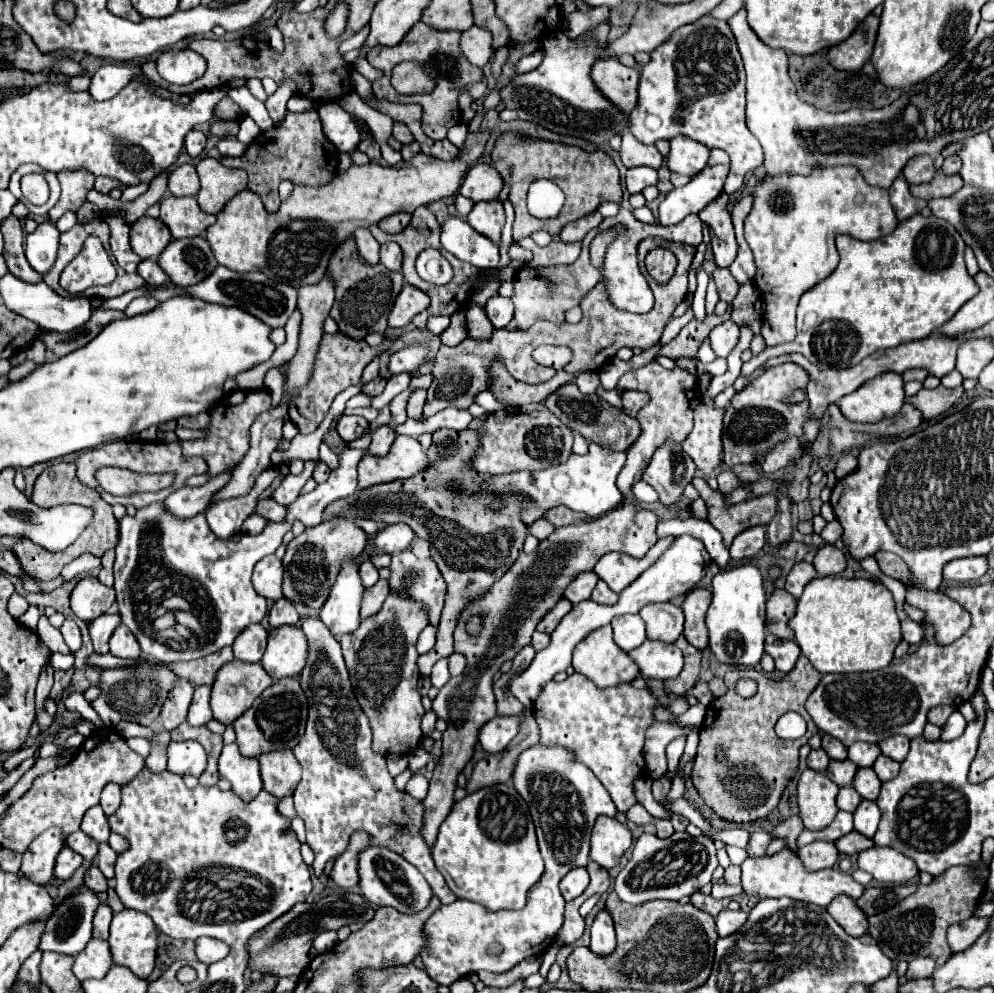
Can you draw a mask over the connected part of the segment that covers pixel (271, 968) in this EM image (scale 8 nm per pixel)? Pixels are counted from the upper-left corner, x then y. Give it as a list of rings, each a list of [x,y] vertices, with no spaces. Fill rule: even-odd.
[[[352,893],[352,905],[350,905],[350,895],[328,895],[314,903],[308,901],[298,903],[288,913],[284,913],[268,927],[264,927],[260,933],[256,933],[252,939],[248,939],[248,953],[250,953],[248,967],[252,971],[276,977],[290,977],[290,975],[300,977],[310,963],[308,949],[312,947],[312,941],[320,931],[340,929],[342,925],[352,925],[352,923],[366,923],[374,917],[374,913],[376,913],[374,907],[366,903],[366,899],[358,893]]]

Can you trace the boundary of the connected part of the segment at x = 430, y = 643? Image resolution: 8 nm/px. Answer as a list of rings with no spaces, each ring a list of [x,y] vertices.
[[[428,625],[422,633],[420,633],[420,639],[418,639],[418,653],[426,653],[434,647],[436,643],[436,635],[438,635],[438,627],[436,625]]]

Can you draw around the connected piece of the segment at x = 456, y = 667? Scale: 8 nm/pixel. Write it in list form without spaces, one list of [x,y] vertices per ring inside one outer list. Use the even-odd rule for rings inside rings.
[[[452,653],[448,657],[448,667],[450,667],[450,675],[460,675],[466,667],[466,659],[464,655],[458,655],[458,653]]]

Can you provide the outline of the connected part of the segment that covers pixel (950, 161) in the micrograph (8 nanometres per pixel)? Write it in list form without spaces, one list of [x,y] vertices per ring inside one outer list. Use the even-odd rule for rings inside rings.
[[[952,155],[952,157],[946,157],[944,165],[942,165],[942,173],[944,175],[958,175],[962,163],[960,163],[960,157],[958,155]]]

